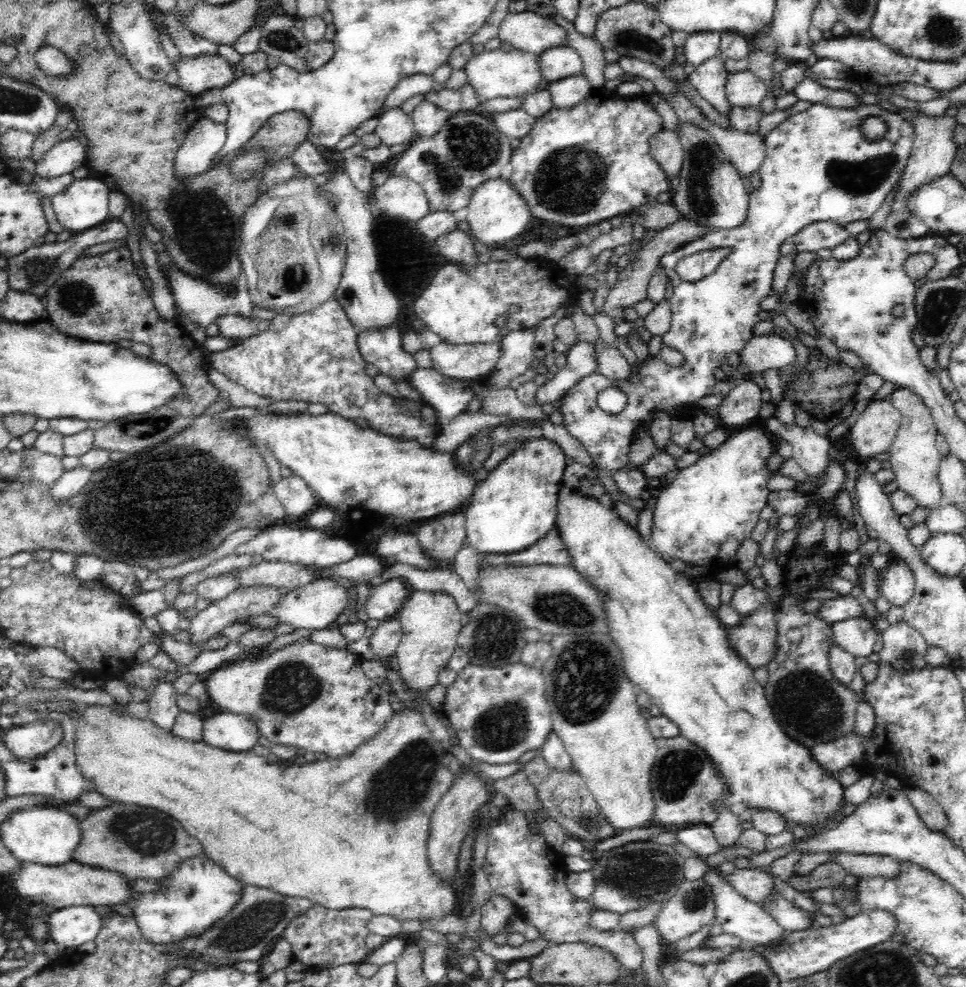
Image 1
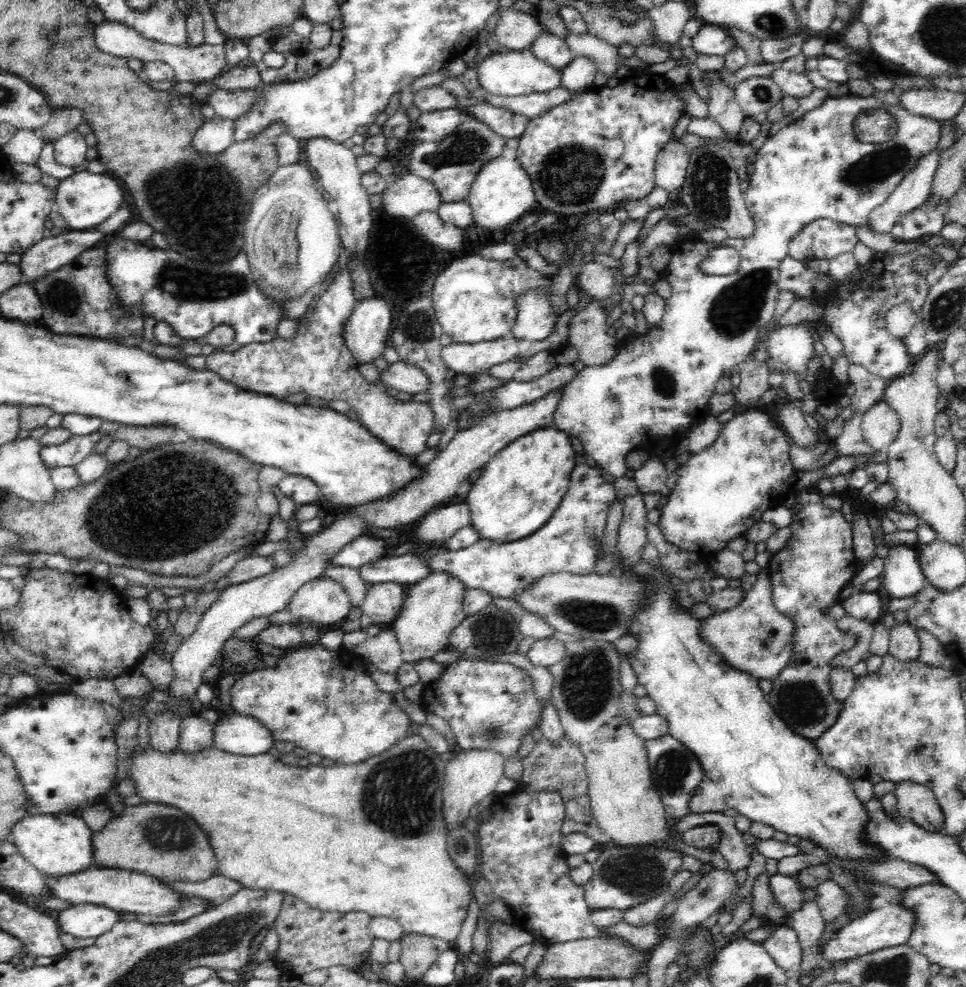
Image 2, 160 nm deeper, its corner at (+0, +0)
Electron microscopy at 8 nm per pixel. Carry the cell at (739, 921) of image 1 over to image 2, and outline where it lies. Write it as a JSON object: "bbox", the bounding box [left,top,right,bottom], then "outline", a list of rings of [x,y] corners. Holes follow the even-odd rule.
{"bbox":[762,923,803,970],"outline":[[[772,923],[773,933],[762,943],[768,954],[784,970],[794,968],[802,962],[803,950],[798,933],[789,925]]]}

